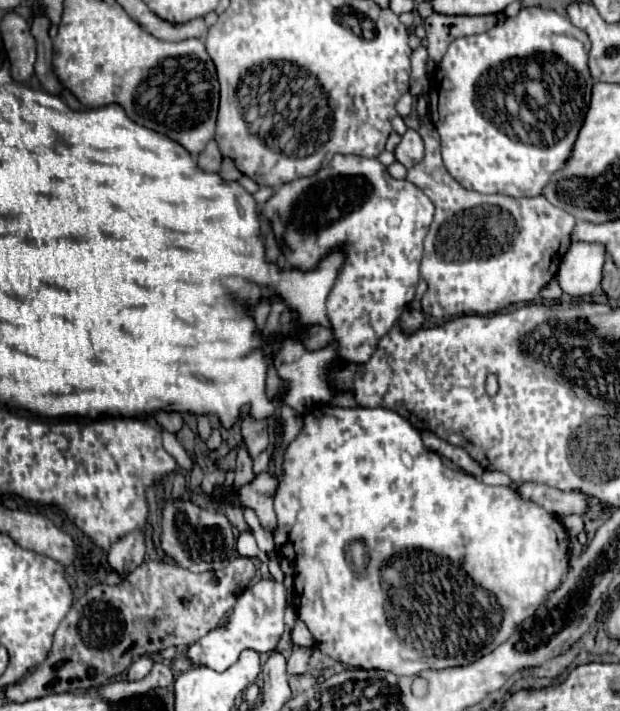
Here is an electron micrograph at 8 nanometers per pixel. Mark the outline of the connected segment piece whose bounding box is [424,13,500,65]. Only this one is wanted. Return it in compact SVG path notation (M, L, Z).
M432 13L426 23L426 37L428 37L428 53L430 61L436 65L440 63L442 55L450 41L466 35L478 35L492 29L498 23L500 15L478 15L478 17L462 17L462 15L442 15Z

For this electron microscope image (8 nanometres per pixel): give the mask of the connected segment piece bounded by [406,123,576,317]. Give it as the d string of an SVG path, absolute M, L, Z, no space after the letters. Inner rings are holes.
M424 123L418 133L424 139L426 155L418 165L408 169L406 179L422 189L436 205L434 221L424 239L424 257L420 265L420 275L428 283L428 291L422 297L422 311L432 317L490 315L518 303L540 301L542 287L546 287L556 275L558 265L570 247L570 233L576 219L564 209L554 207L544 195L516 199L508 195L482 195L464 189L454 177L450 177L442 163L440 137L434 125Z

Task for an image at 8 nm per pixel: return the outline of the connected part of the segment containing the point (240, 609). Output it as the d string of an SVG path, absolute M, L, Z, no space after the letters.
M262 579L246 589L242 597L238 597L234 609L228 613L226 625L220 625L206 633L202 639L192 643L186 649L186 657L192 661L192 665L202 665L208 669L214 669L218 673L226 671L230 665L234 665L242 651L252 649L256 653L272 653L284 635L284 609L286 609L286 595L284 587L276 581Z

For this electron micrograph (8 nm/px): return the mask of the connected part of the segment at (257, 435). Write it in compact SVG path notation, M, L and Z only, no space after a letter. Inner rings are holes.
M242 409L242 437L244 437L244 443L246 443L246 449L250 453L250 457L258 457L264 449L268 449L268 421L254 421L246 409Z

